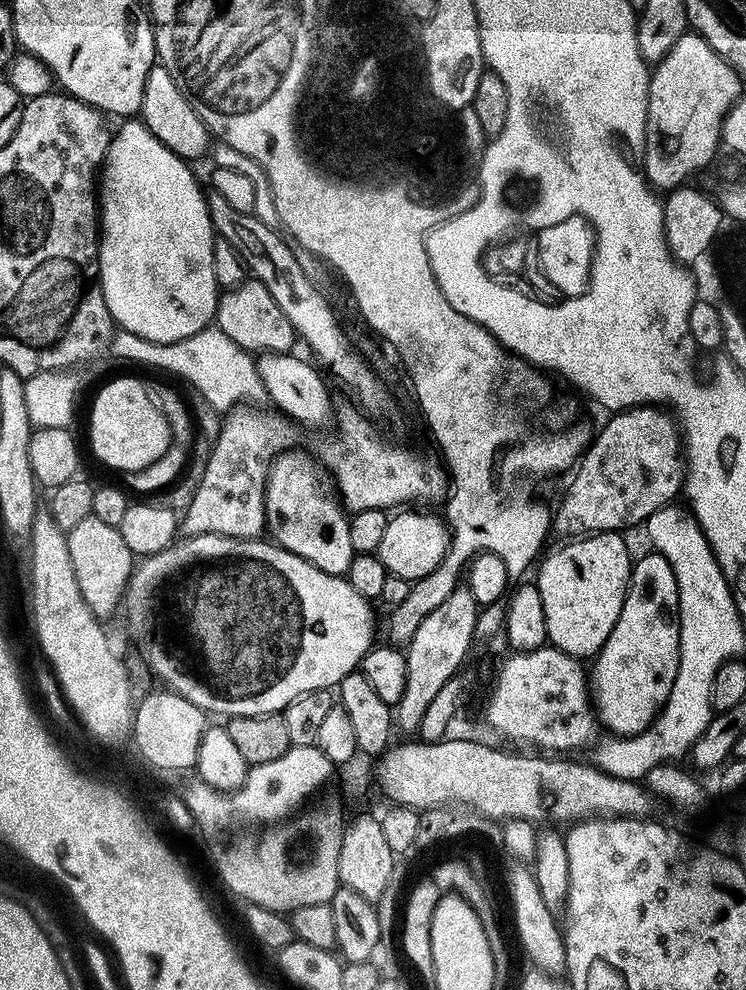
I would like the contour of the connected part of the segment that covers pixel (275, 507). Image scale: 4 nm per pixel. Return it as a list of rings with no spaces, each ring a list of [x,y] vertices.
[[[291,448],[287,452],[283,452],[281,455],[275,457],[271,464],[271,468],[268,471],[267,486],[264,494],[264,507],[265,507],[265,523],[269,533],[272,532],[273,541],[280,545],[280,547],[286,549],[288,552],[294,553],[296,556],[303,557],[304,560],[310,561],[312,564],[318,566],[324,573],[330,573],[332,576],[347,575],[349,566],[352,565],[352,560],[356,555],[353,546],[350,541],[350,528],[349,528],[349,517],[342,508],[343,503],[339,492],[336,491],[336,482],[332,477],[332,473],[320,463],[314,456],[313,458],[308,456],[304,452],[298,452],[298,449]]]

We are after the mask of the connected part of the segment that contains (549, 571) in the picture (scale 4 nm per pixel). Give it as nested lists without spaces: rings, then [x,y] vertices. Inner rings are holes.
[[[619,531],[598,532],[583,538],[572,538],[561,548],[556,548],[540,564],[540,573],[534,577],[536,588],[542,598],[542,610],[546,614],[547,643],[573,658],[595,657],[600,648],[610,638],[618,614],[622,614],[628,584],[632,580],[633,557],[628,557],[628,544],[620,537]]]

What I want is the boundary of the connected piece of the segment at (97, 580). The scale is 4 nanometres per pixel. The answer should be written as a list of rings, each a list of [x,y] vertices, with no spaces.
[[[91,515],[82,518],[78,526],[67,533],[70,562],[74,566],[74,578],[78,582],[78,590],[82,598],[97,614],[112,612],[121,607],[124,599],[124,588],[132,577],[134,557],[130,546],[122,542],[119,528],[106,526],[98,517]]]

